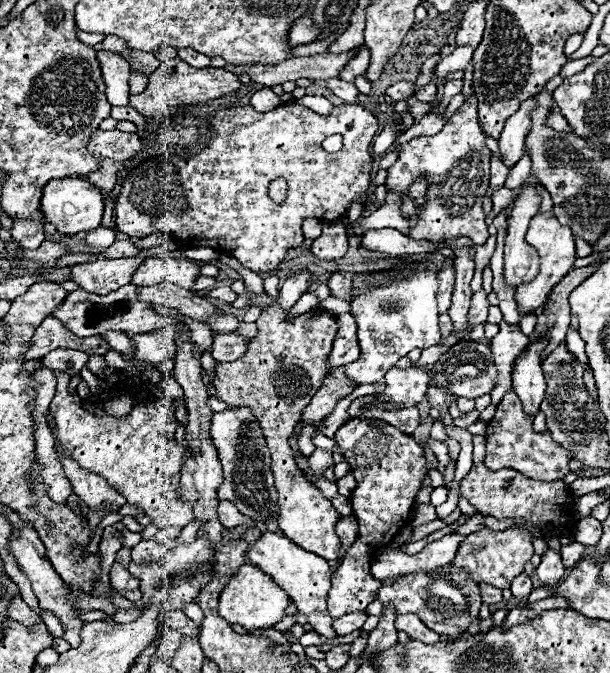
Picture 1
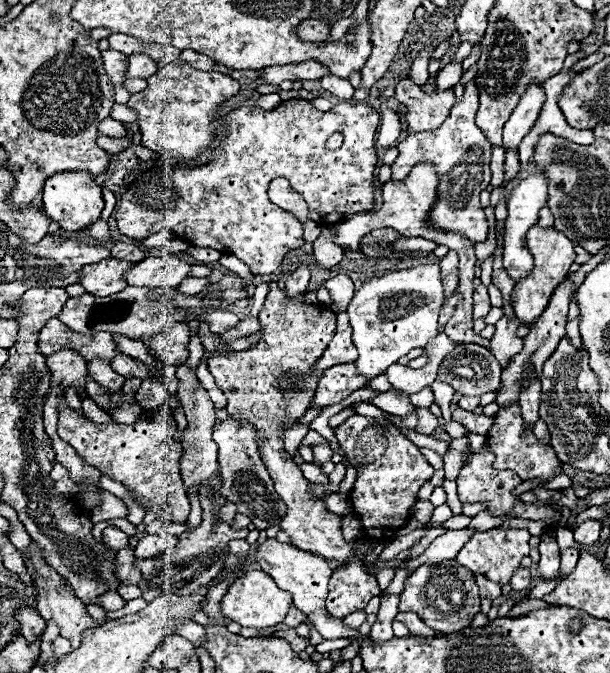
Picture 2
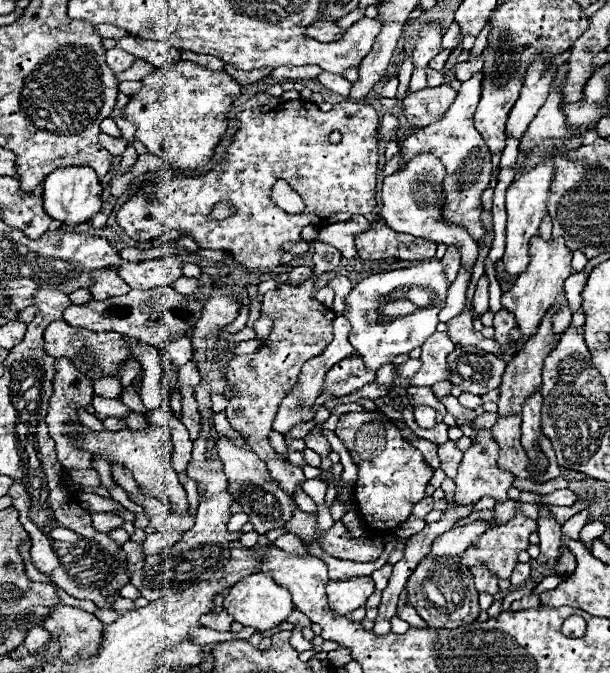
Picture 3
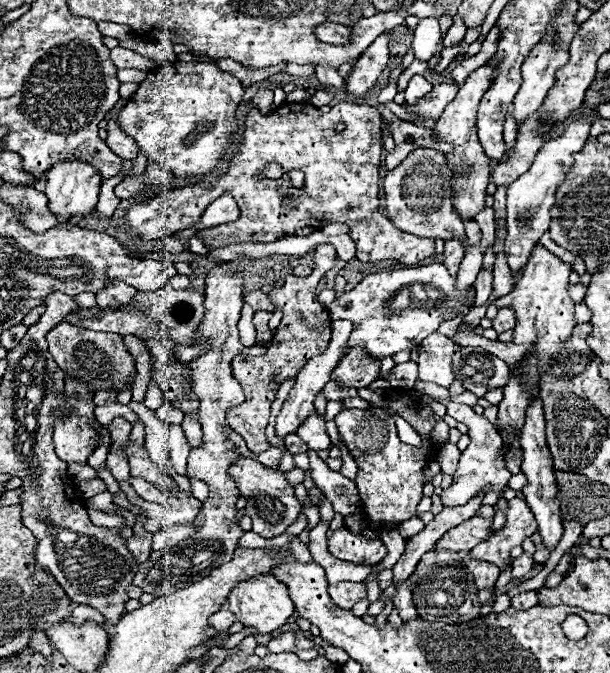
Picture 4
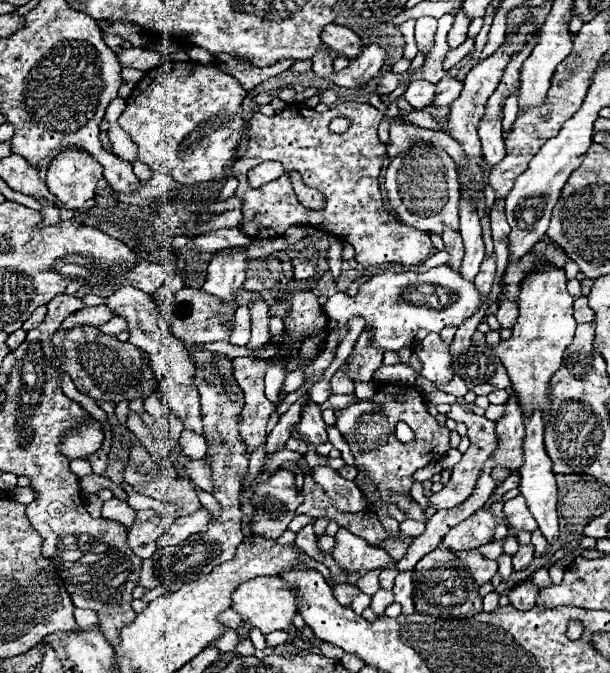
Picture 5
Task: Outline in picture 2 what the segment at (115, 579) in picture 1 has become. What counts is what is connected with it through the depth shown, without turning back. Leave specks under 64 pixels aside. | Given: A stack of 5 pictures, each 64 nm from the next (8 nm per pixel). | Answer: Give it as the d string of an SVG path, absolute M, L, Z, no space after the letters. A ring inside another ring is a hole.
M124 546L116 558L116 572L118 572L118 578L122 584L136 584L140 580L140 574L134 568L134 562L136 562L136 558L132 552L132 546Z

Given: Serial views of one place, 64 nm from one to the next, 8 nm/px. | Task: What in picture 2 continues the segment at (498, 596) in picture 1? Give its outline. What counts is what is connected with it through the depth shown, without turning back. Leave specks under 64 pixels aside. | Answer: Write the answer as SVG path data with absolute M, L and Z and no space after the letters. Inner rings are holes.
M476 576L476 584L480 588L480 596L492 598L492 600L500 596L500 584L492 584L492 580L488 580L486 576Z

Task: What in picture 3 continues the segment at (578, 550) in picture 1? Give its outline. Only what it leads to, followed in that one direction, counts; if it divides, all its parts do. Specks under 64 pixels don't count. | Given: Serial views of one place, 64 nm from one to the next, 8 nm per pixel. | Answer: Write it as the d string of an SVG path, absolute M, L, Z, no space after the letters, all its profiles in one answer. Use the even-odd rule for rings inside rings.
M566 552L564 556L560 556L558 558L558 564L556 564L556 568L554 568L554 574L558 574L558 576L568 576L572 570L576 568L576 560L574 560L574 554L570 554L570 552Z

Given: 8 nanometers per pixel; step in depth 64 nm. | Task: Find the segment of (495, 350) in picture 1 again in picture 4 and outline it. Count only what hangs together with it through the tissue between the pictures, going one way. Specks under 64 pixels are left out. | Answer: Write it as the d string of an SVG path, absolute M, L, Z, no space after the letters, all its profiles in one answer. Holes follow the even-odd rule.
M500 308L496 320L492 322L492 328L494 328L498 334L502 334L502 332L506 332L506 330L512 330L514 326L516 326L516 314L514 314L510 308Z

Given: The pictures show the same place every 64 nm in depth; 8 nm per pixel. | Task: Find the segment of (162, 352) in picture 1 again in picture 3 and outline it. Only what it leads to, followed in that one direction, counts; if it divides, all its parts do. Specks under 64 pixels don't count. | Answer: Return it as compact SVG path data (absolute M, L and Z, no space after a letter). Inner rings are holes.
M182 336L182 338L175 339L171 342L167 341L163 348L168 352L168 356L172 358L172 362L174 362L176 366L182 366L182 364L190 362L192 356L194 356L192 342L190 342L188 336Z

